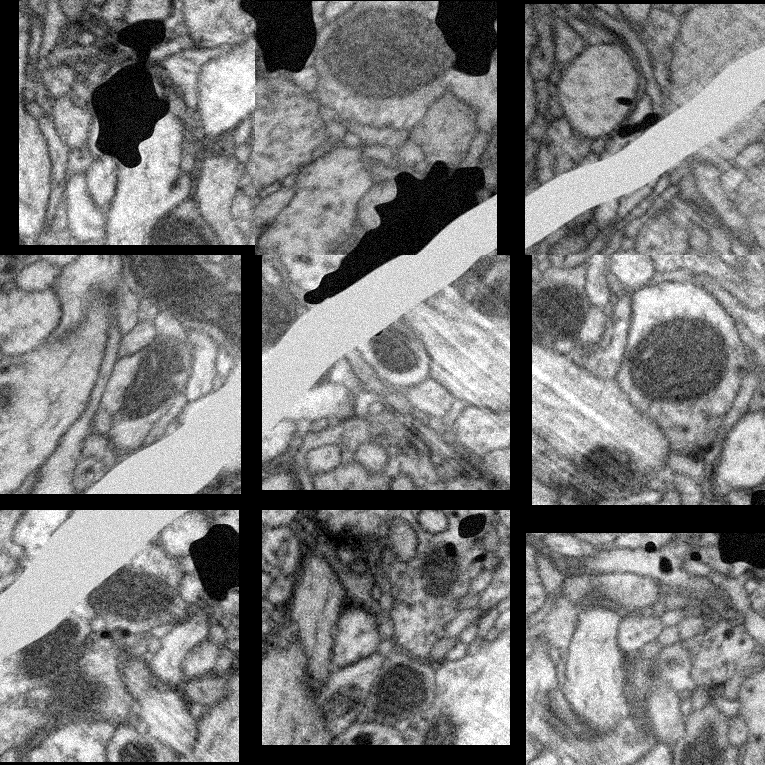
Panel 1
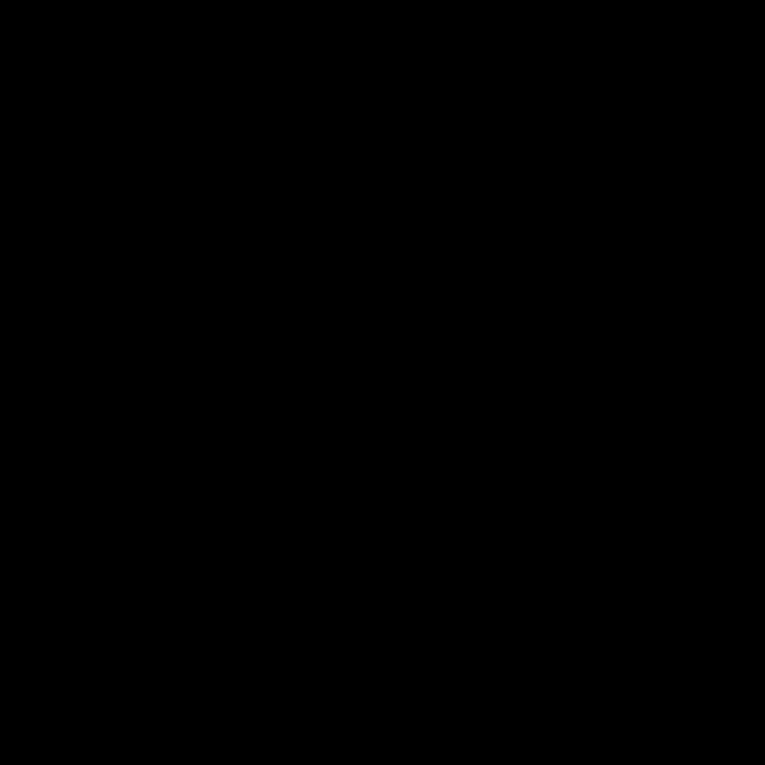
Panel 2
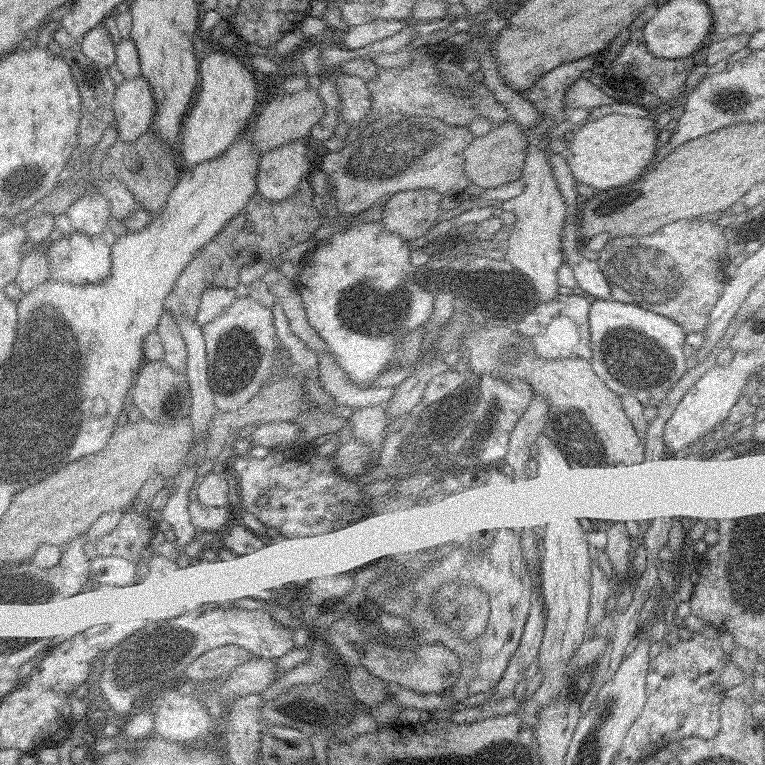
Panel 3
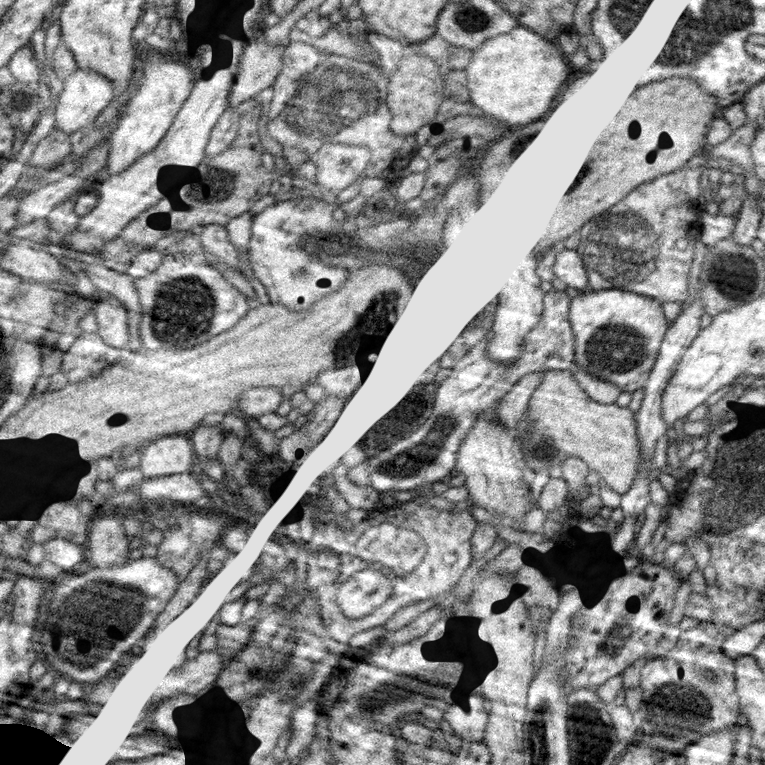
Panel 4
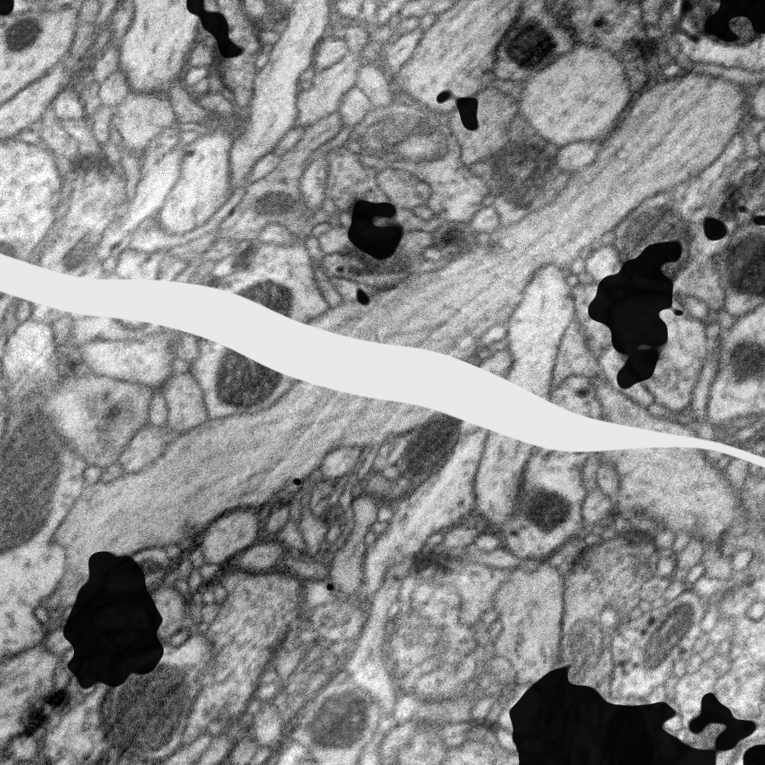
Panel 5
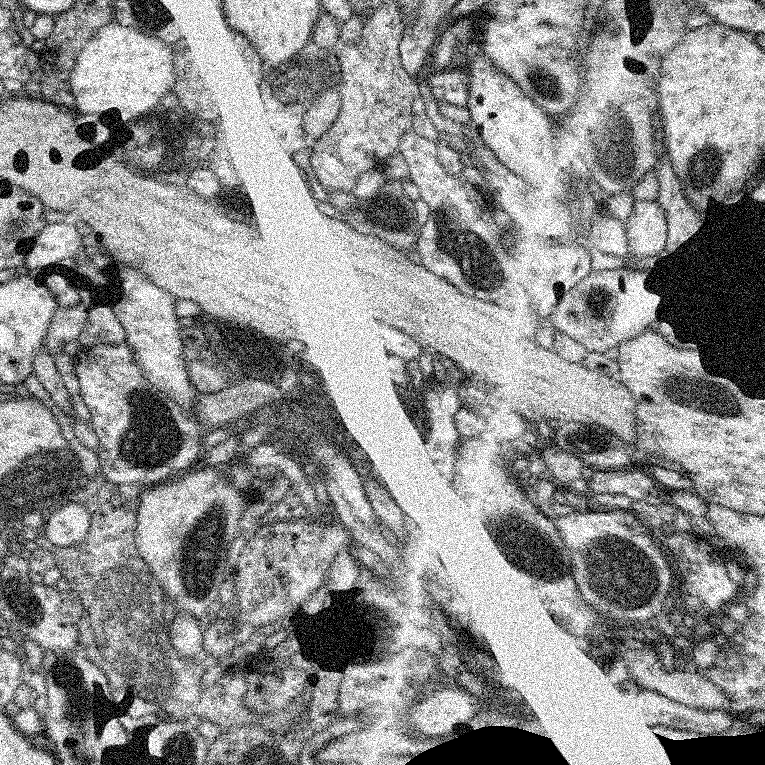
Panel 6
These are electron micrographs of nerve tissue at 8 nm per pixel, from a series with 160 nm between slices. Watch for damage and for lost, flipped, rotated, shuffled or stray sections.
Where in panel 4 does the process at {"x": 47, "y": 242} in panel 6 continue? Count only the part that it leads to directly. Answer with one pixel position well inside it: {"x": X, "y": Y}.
{"x": 568, "y": 267}

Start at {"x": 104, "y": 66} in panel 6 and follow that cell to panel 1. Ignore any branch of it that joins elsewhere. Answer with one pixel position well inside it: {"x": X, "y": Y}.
{"x": 598, "y": 90}

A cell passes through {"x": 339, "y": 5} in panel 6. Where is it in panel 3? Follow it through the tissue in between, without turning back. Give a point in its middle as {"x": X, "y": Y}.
{"x": 355, "y": 99}

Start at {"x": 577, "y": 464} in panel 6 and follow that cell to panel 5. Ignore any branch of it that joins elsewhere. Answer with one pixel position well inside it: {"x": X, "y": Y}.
{"x": 169, "y": 611}

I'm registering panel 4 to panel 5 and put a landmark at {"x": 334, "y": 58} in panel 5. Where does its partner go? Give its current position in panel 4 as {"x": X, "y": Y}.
{"x": 289, "y": 9}

